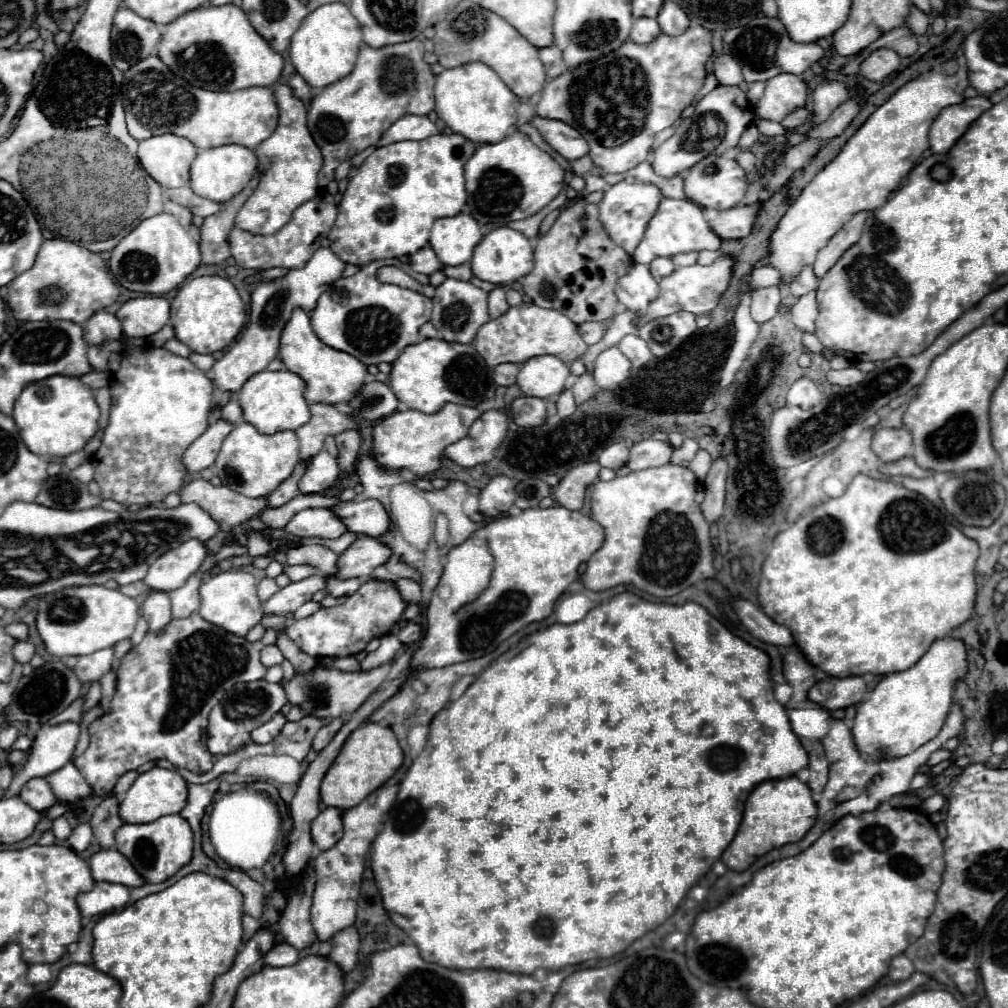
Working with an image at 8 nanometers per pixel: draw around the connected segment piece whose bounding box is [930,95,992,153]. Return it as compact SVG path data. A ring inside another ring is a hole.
M978 95L974 99L964 99L958 105L950 105L942 109L934 125L930 127L930 151L932 153L946 153L950 147L966 133L972 121L976 121L992 103Z

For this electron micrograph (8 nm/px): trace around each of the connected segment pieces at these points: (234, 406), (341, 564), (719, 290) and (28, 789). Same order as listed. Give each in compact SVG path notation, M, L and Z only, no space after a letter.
M230 399L224 409L222 409L222 419L230 421L232 425L236 425L240 419L242 419L242 409L240 409L240 403L236 399Z
M360 535L344 553L338 555L336 579L366 579L374 567L384 565L390 557L390 549L374 537Z
M720 255L712 265L692 265L692 267L680 267L672 275L660 279L660 295L656 301L648 305L648 315L652 319L666 317L676 311L690 311L694 315L710 315L712 309L718 305L722 293L728 289L732 279L732 267L734 257Z
M46 779L28 781L28 783L22 787L20 797L22 797L22 801L26 801L32 809L36 809L36 811L40 811L40 813L58 803L58 799L56 799L56 795L54 795L54 791L52 791L52 787L48 785Z

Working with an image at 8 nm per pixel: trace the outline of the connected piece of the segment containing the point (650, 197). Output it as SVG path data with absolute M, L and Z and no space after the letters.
M620 181L606 189L604 199L600 203L600 221L606 225L606 231L610 233L612 241L616 245L622 245L630 255L634 253L636 245L640 243L648 221L654 217L658 203L662 199L662 193L652 183L640 183L640 181Z

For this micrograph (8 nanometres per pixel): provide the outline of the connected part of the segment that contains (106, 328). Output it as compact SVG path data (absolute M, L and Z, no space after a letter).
M98 311L84 323L84 337L88 345L100 345L106 339L120 339L122 325L116 315L108 311Z

